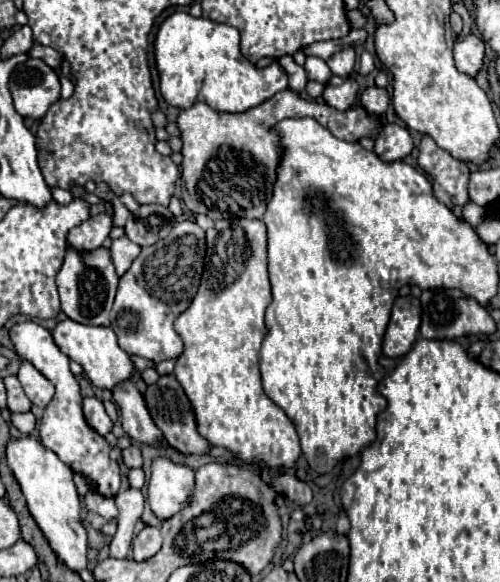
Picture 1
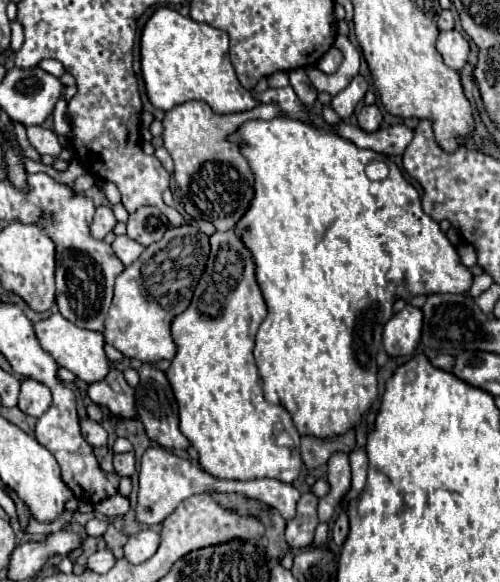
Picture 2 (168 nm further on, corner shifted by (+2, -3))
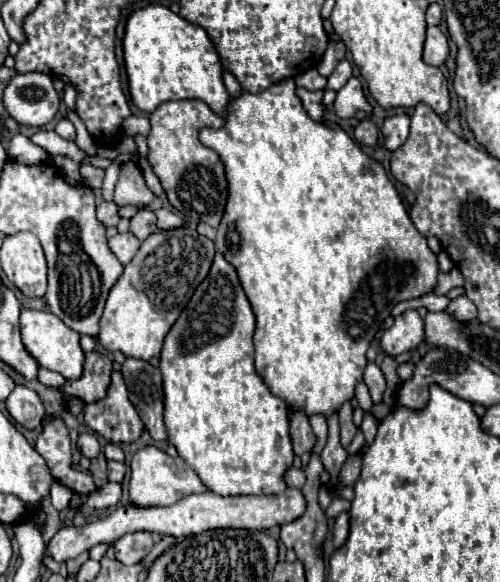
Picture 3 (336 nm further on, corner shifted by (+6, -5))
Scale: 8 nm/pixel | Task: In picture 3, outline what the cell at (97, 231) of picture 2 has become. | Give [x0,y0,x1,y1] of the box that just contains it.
[96,202,120,228]

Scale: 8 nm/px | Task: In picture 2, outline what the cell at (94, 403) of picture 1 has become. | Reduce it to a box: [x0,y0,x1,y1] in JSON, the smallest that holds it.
[80,418,108,448]

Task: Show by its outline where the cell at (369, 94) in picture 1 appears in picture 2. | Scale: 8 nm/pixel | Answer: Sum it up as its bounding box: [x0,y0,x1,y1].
[358,104,382,132]

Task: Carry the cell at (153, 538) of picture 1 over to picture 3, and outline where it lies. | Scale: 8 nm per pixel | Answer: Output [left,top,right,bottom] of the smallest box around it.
[114,532,154,566]

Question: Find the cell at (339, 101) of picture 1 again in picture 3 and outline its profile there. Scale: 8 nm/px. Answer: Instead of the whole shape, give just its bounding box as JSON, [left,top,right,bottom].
[334,78,370,118]

